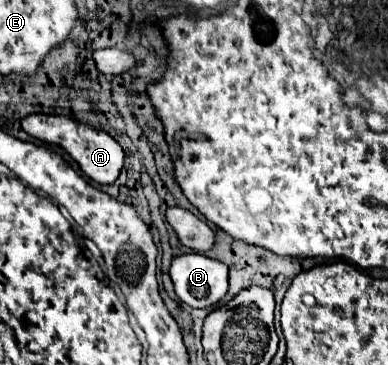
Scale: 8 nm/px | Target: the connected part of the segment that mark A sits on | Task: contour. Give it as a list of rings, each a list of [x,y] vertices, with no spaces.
[[[42,113],[24,117],[22,129],[40,141],[60,145],[62,149],[66,149],[72,155],[72,159],[80,165],[80,169],[96,183],[102,183],[102,185],[114,183],[120,175],[120,169],[124,165],[124,151],[118,145],[118,141],[114,141],[104,129],[80,123],[68,115],[42,115]]]

